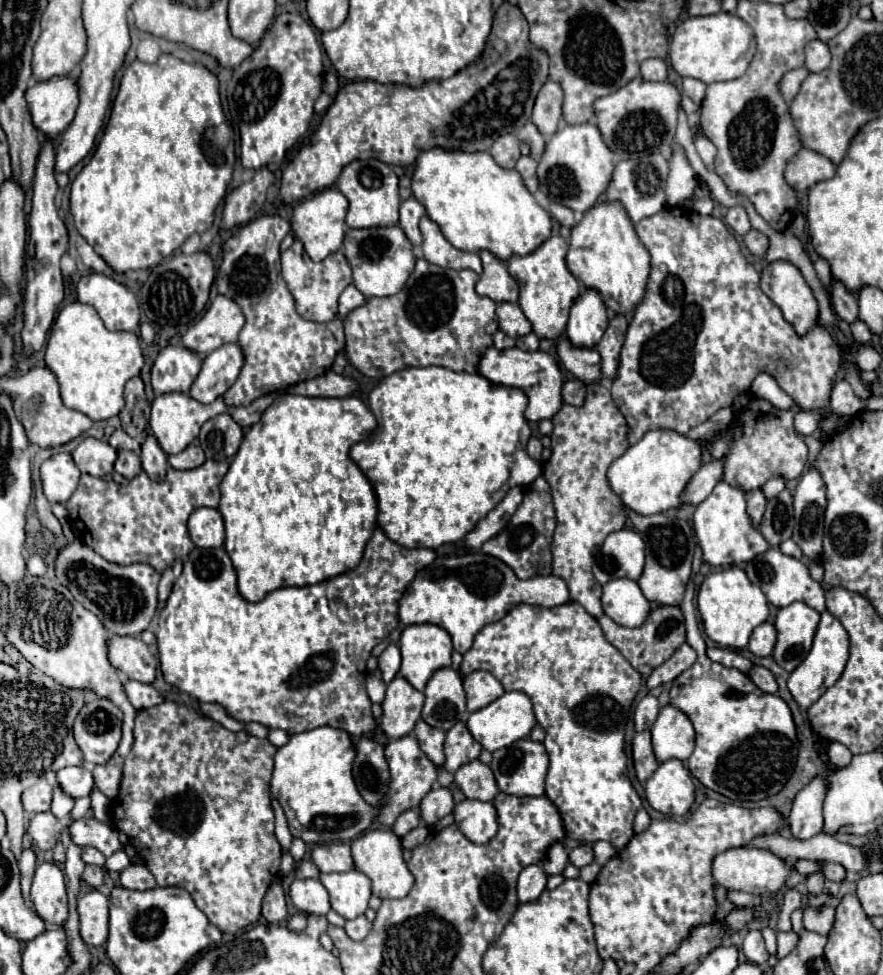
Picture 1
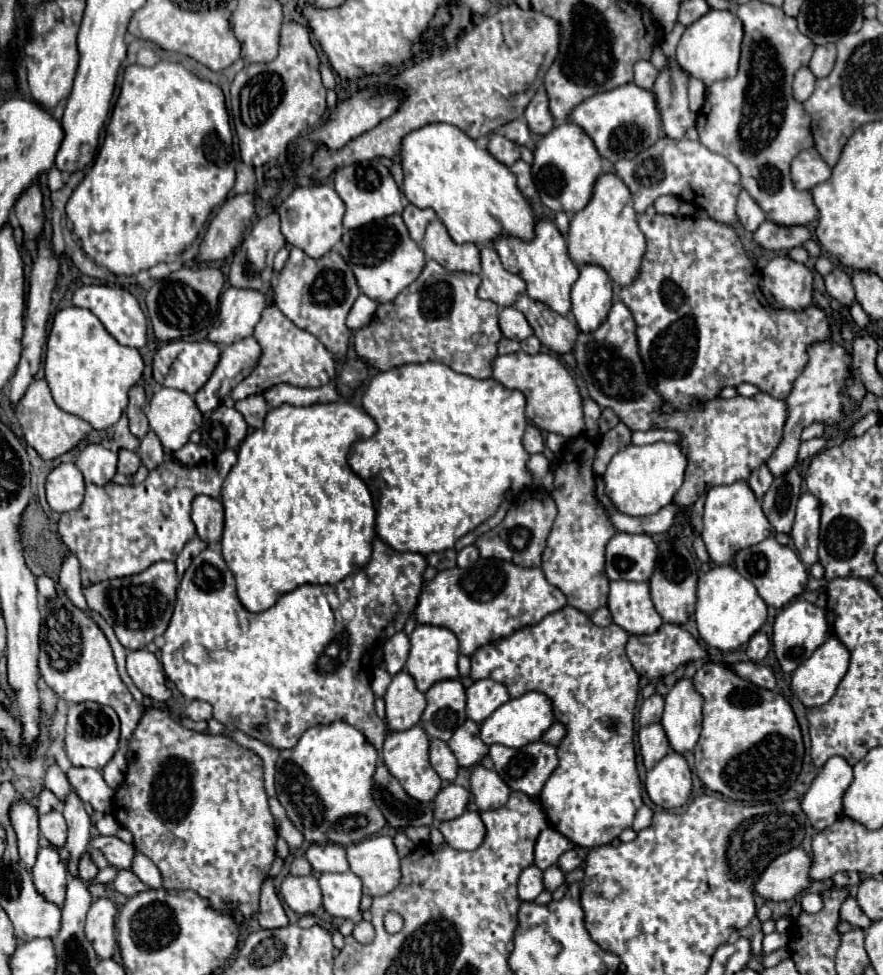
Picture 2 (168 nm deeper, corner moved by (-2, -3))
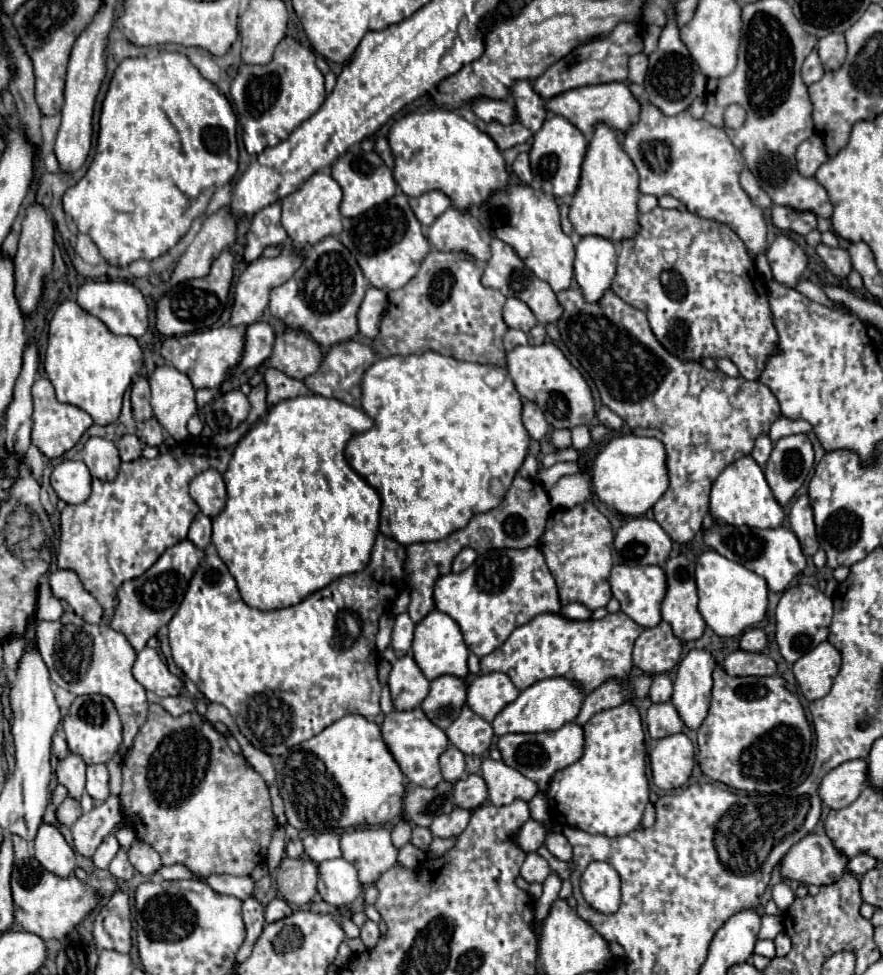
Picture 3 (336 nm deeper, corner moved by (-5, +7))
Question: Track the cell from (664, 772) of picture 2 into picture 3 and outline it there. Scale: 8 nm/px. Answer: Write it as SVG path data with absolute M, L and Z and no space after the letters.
M685 733L663 737L651 751L649 761L651 761L653 783L659 789L665 791L679 789L689 781L695 765L693 743Z

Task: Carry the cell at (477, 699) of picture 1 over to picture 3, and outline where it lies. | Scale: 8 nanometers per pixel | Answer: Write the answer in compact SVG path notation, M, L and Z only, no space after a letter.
M505 673L477 675L467 689L467 705L485 721L493 721L495 715L511 701L515 701L519 689Z

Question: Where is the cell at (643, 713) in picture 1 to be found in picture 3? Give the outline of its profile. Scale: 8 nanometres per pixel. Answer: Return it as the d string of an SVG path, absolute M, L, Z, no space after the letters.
M655 675L653 677L653 685L649 691L649 699L651 703L667 703L673 695L673 683L667 675Z

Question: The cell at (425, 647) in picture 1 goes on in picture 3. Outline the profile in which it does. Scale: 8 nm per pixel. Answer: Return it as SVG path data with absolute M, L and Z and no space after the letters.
M433 609L425 619L421 619L421 623L417 623L415 627L415 637L413 637L413 655L415 655L415 663L419 665L421 673L433 681L439 675L455 675L455 677L465 677L467 671L467 657L469 657L469 649L463 641L461 629L457 625L455 619L451 619L449 615Z

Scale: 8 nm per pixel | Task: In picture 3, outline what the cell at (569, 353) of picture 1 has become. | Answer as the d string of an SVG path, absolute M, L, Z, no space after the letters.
M497 237L491 241L491 259L487 261L487 268L483 273L481 283L485 287L501 291L505 297L517 297L523 303L527 303L541 325L557 323L557 319L561 319L561 303L557 303L553 289L545 281L537 279L533 275L533 271L529 271L525 267L525 263L515 255L515 251L507 243L501 243L501 239L497 239Z

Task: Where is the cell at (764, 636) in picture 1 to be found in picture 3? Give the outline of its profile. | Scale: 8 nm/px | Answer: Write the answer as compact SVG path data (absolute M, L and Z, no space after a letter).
M755 627L755 629L747 629L741 637L741 649L749 651L749 653L759 653L763 651L767 645L767 637L763 633L763 629Z

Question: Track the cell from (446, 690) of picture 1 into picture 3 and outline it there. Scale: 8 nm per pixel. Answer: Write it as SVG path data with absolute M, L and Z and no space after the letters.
M441 675L431 681L431 691L421 703L427 719L441 729L447 729L465 705L465 681L455 675Z

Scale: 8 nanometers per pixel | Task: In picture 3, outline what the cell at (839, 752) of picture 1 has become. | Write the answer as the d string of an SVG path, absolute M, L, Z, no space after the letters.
M855 759L853 763L841 763L825 779L821 779L819 795L825 807L843 809L851 805L867 781L867 761Z

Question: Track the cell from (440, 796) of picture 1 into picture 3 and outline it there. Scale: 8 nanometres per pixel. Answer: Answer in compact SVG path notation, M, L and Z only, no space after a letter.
M467 775L453 783L453 805L463 809L477 809L487 801L487 785L479 775Z

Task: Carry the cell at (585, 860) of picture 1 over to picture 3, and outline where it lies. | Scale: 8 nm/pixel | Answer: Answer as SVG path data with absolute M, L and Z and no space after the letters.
M549 833L545 839L545 847L561 861L571 861L571 857L573 857L569 841L561 833Z

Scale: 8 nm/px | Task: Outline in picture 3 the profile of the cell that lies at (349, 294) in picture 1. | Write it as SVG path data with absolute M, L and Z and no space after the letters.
M369 287L367 293L365 293L365 299L363 299L361 307L359 307L359 313L357 313L361 335L371 337L371 339L377 335L377 331L379 331L377 327L379 327L383 311L385 311L385 305L387 305L385 291Z

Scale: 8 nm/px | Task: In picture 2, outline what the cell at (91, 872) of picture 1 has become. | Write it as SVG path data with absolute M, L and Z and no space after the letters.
M84 853L84 855L80 857L78 869L80 869L80 877L82 877L84 881L90 881L90 879L92 879L92 877L98 873L98 867L92 863L92 859L90 859L90 853Z

